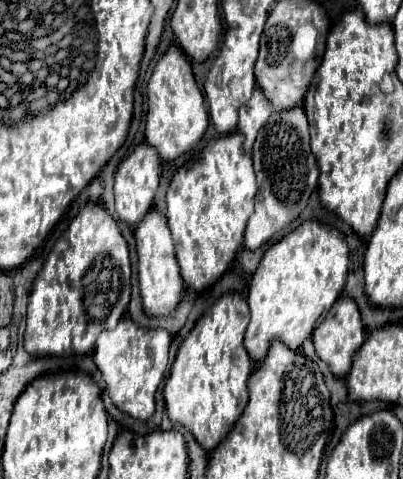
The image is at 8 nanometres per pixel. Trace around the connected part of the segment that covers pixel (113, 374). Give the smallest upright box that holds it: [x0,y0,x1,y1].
[94,318,172,422]

